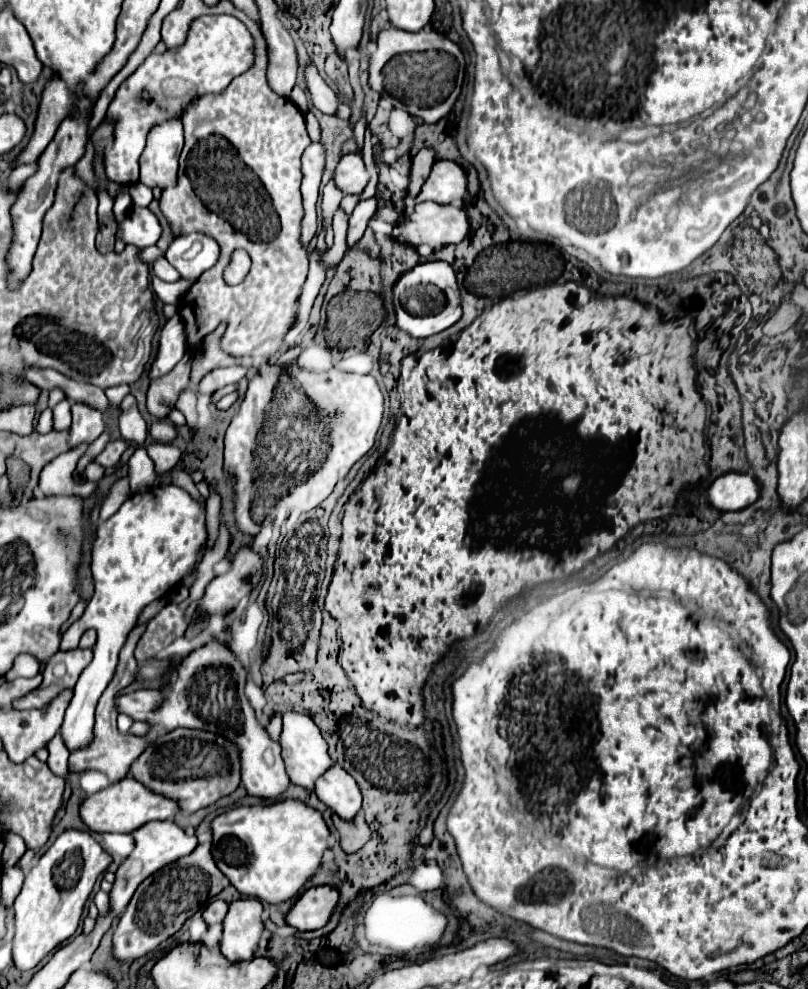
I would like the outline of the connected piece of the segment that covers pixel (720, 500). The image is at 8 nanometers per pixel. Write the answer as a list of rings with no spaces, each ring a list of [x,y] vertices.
[[[724,474],[716,478],[708,490],[706,490],[706,500],[712,508],[720,512],[728,510],[742,510],[758,500],[760,486],[756,484],[752,474]]]

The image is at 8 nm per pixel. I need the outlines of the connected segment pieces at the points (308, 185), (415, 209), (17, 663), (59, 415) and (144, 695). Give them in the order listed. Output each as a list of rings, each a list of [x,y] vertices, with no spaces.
[[[312,142],[302,154],[302,202],[304,202],[304,218],[302,218],[302,244],[308,244],[316,234],[316,202],[318,202],[318,186],[322,180],[326,162],[326,148],[322,142]]]
[[[422,202],[422,204],[412,204],[406,206],[402,220],[398,220],[398,226],[402,228],[400,242],[406,242],[410,246],[418,244],[428,244],[432,248],[442,248],[446,244],[458,244],[462,238],[468,234],[468,216],[464,208],[460,206],[442,206],[436,202]]]
[[[20,654],[20,656],[16,656],[12,668],[6,672],[4,678],[10,682],[10,680],[14,680],[14,678],[32,678],[32,676],[36,676],[38,672],[40,672],[40,662],[38,662],[38,658],[32,656],[32,654]]]
[[[62,400],[54,406],[54,428],[52,430],[68,430],[70,422],[72,422],[70,400]]]
[[[136,690],[130,694],[118,696],[118,714],[126,714],[132,720],[146,720],[150,710],[154,710],[162,700],[158,690]]]

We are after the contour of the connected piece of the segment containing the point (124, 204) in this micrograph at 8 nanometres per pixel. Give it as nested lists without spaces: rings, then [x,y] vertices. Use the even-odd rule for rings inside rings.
[[[122,186],[122,192],[118,194],[118,198],[116,198],[116,202],[114,202],[114,218],[116,218],[116,222],[122,222],[124,212],[126,212],[128,208],[130,208],[130,196],[128,196],[126,188]]]

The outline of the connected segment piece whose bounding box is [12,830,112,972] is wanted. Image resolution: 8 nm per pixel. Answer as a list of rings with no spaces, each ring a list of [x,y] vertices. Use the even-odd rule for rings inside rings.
[[[80,830],[62,832],[54,844],[40,856],[36,866],[26,874],[24,886],[14,900],[14,940],[12,960],[20,972],[36,968],[46,954],[68,940],[82,916],[82,908],[94,888],[96,878],[108,868],[112,858],[102,846]]]

